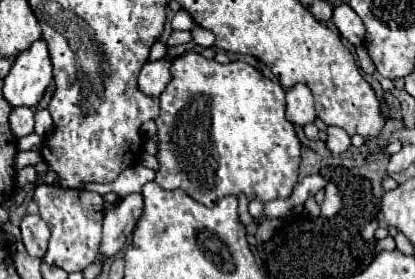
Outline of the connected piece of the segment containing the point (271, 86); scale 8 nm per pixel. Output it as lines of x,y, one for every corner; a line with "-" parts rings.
186,53
180,55
174,63
172,63
172,81
168,83
168,87
162,91
160,95
160,117
156,119
158,125
158,161
160,161
160,169
156,171
156,183
162,189
184,189
194,201
212,207
216,203
216,199
222,199
226,195
240,195
246,193
246,197
256,197
262,203
268,203
272,199
284,199
292,193
294,185
296,185
296,177
298,177
298,165
300,165
300,141
298,135
294,131
294,125
286,121
284,117
284,109
286,109
286,101
284,101
284,89
278,81
272,81
268,77
264,77
258,69
254,69
248,63
242,61
232,61
228,65
220,65
216,61
208,61
198,53

